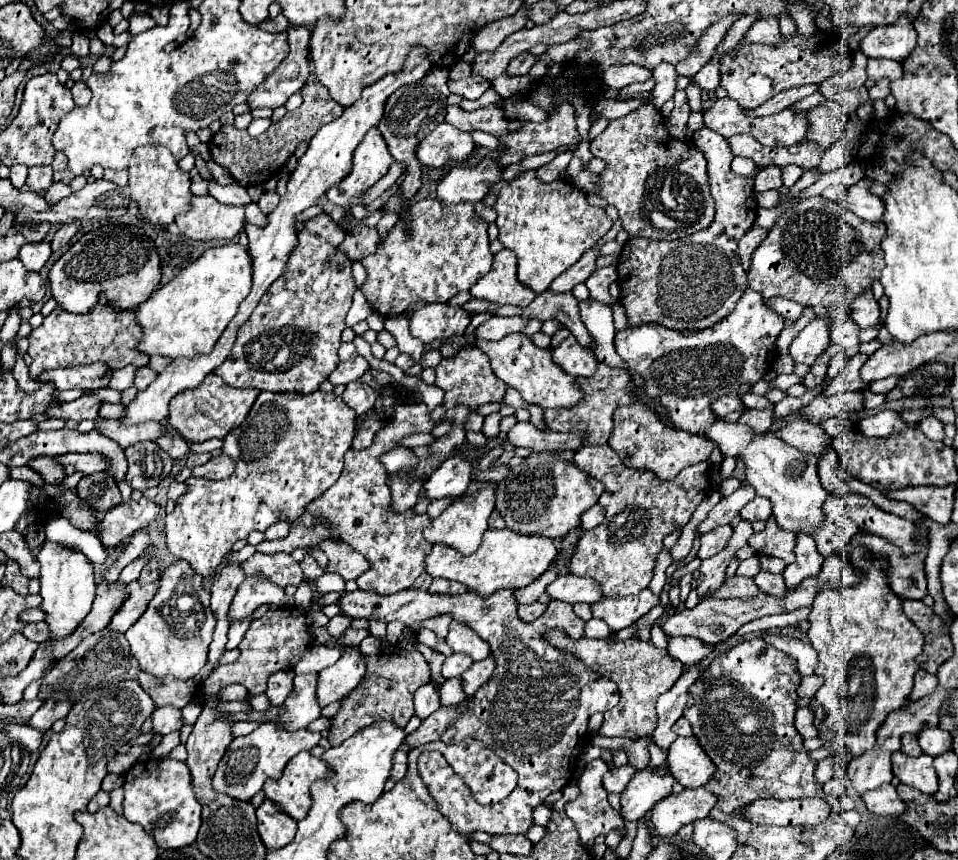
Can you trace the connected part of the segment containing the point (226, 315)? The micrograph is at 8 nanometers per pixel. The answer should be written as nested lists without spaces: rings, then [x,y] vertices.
[[[230,243],[204,251],[202,257],[182,269],[168,285],[154,291],[150,299],[138,307],[136,319],[144,327],[144,337],[138,343],[138,351],[172,359],[210,353],[224,327],[236,315],[238,303],[250,293],[250,289],[252,261],[246,247],[240,243]]]

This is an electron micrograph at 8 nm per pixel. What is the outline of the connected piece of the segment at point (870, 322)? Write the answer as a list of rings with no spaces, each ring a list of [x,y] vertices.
[[[868,291],[852,303],[852,317],[860,329],[878,329],[880,327],[880,305],[874,295]]]

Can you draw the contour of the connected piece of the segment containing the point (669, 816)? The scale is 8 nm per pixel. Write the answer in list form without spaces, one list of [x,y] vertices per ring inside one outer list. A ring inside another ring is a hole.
[[[684,789],[682,793],[672,793],[658,801],[650,811],[650,821],[658,837],[672,837],[680,827],[708,817],[716,805],[716,795],[706,789]]]

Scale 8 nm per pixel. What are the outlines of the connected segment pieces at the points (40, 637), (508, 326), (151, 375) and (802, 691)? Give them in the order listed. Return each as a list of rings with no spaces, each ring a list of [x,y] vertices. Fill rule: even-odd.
[[[46,621],[28,623],[22,633],[24,633],[30,641],[36,641],[36,643],[44,643],[46,637],[50,637],[50,629],[46,629]]]
[[[492,317],[486,323],[482,323],[480,327],[476,327],[474,335],[484,337],[484,339],[502,339],[508,333],[514,331],[522,331],[528,325],[530,317]]]
[[[142,367],[142,369],[136,371],[136,381],[134,381],[134,385],[138,387],[138,391],[142,391],[142,389],[146,389],[156,377],[158,377],[156,371],[152,371],[150,367]]]
[[[818,675],[802,677],[802,683],[798,687],[798,697],[812,697],[820,685],[822,685],[822,679]]]

